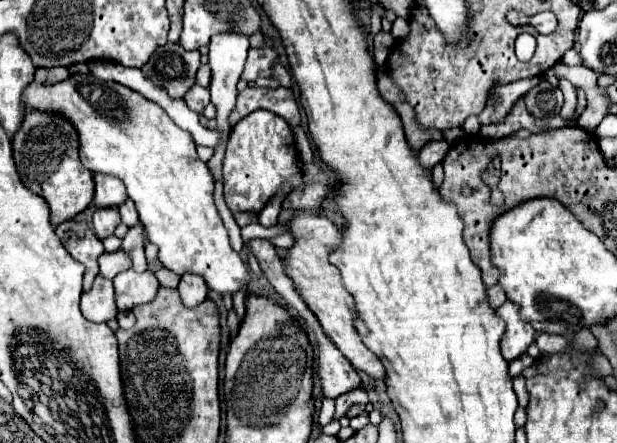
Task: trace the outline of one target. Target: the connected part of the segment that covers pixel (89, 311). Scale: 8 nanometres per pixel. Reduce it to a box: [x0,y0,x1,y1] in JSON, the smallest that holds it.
[81,276,117,322]

